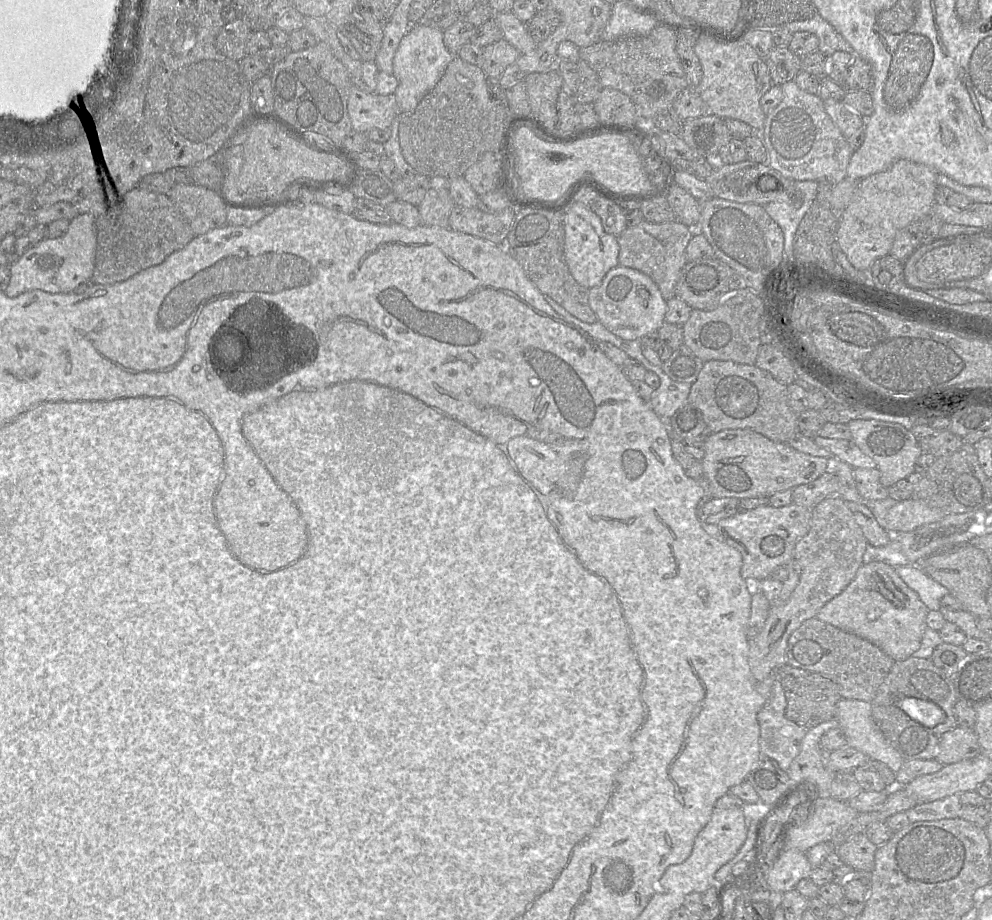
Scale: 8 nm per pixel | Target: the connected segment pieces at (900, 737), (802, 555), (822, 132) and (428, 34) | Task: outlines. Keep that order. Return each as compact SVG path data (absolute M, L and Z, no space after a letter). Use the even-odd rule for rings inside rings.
M911 656L905 660L894 662L870 703L873 719L886 740L904 761L911 761L936 759L943 734L959 726L955 713L956 702L957 692L953 683L945 676L943 671L937 668L931 659ZM906 697L937 705L943 711L943 721L933 727L927 727L912 720L899 707L899 701Z
M831 496L811 509L810 529L794 549L793 559L800 564L798 585L782 605L772 605L762 631L749 641L749 666L756 683L761 683L786 663L788 639L805 620L815 618L818 611L840 594L855 578L863 565L868 542L856 523L847 502Z
M794 81L784 83L781 88L782 101L766 114L763 129L761 132L756 132L767 150L768 166L795 181L827 181L832 184L841 182L847 177L847 167L854 151L841 130L826 113L823 100L818 95L803 91Z
M411 25L401 39L393 58L393 73L397 86L394 92L399 113L412 112L437 84L447 65L456 56L444 45L443 31L425 25Z

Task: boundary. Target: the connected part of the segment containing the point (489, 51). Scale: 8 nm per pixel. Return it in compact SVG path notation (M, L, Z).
M505 39L483 47L481 69L489 81L497 81L508 66L515 64L521 54Z

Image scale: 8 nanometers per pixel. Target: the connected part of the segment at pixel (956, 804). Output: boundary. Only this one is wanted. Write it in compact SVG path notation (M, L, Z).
M951 795L932 802L917 804L906 811L911 823L932 821L961 816L963 805L959 795Z

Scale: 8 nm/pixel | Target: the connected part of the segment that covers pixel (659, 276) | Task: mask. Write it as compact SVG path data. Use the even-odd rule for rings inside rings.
M643 220L635 227L627 227L617 237L619 244L619 265L641 271L658 286L665 301L675 297L675 286L685 263L686 247L695 233L681 222L674 220L665 223L651 223Z

